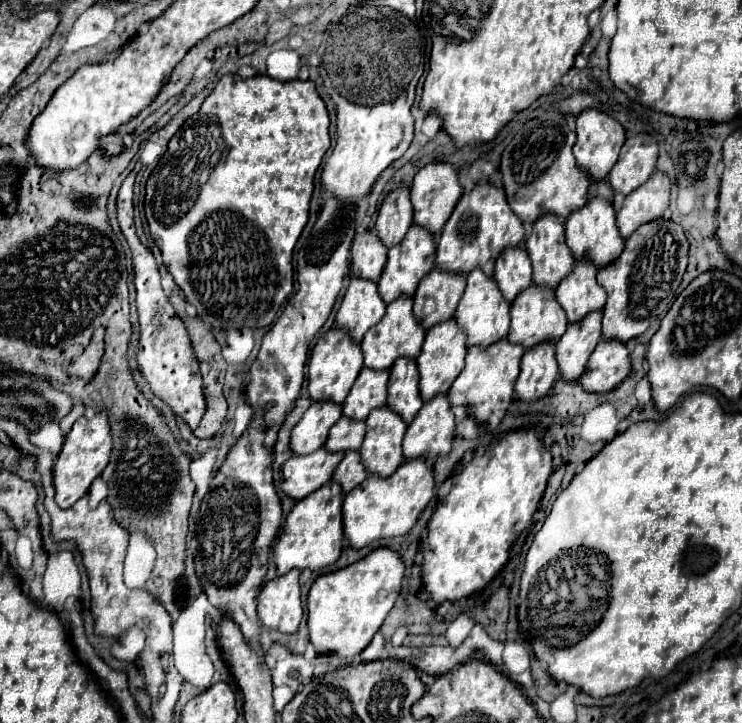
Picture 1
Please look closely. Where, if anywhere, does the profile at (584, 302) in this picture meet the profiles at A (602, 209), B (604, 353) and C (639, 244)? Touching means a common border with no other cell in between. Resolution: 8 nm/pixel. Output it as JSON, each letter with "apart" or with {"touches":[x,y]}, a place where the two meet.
{"A":{"touches":[589,262]},"B":"apart","C":{"touches":[602,287]}}

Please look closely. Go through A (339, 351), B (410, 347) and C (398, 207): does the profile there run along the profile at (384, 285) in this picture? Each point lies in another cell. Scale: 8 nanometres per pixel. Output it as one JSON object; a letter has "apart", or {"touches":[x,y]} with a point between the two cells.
{"A":"apart","B":{"touches":[399,297]},"C":{"touches":[403,239]}}

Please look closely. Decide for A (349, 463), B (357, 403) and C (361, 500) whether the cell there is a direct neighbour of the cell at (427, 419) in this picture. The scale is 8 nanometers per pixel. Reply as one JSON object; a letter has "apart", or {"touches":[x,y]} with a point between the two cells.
{"A":"apart","B":"apart","C":{"touches":[418,459]}}

